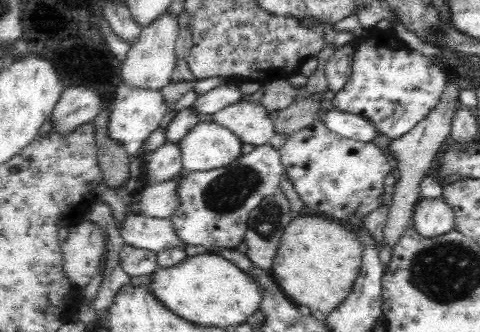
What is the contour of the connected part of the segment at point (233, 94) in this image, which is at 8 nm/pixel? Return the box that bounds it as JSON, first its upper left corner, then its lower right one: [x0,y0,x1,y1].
[191,84,242,115]

